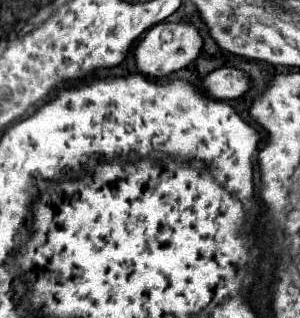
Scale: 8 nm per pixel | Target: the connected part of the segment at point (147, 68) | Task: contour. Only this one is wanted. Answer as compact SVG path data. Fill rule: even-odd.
M162 22L152 26L144 38L140 40L140 44L136 46L136 66L140 72L144 72L146 76L152 78L166 78L168 74L186 68L188 64L192 64L200 52L202 52L204 40L198 32L198 28L194 24L188 22Z

